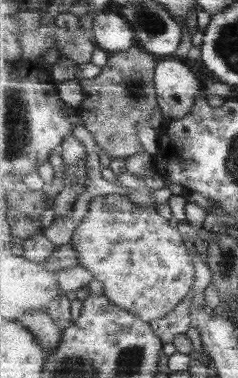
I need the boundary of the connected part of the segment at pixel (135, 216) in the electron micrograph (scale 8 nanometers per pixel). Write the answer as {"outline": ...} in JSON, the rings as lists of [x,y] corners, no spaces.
{"outline":[[[124,191],[94,197],[88,215],[76,228],[71,242],[77,252],[80,265],[90,269],[95,279],[103,284],[104,295],[122,309],[136,314],[150,323],[167,316],[177,308],[196,283],[196,266],[193,255],[186,247],[185,239],[177,228],[172,228],[166,217],[158,214],[156,206],[141,206],[126,197]]]}

